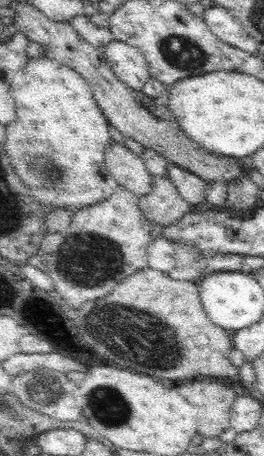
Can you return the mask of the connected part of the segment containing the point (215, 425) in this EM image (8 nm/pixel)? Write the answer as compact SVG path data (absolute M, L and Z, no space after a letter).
M192 379L179 393L199 409L197 433L203 438L219 438L230 428L230 410L236 397L229 386L213 379Z

